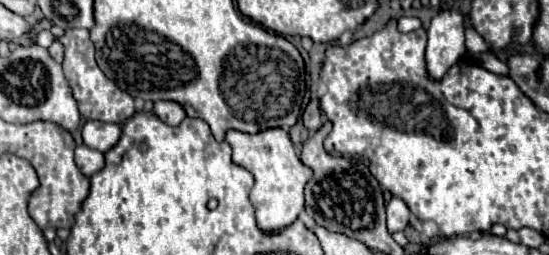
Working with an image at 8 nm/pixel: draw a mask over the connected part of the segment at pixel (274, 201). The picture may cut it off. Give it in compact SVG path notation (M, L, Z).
M267 129L257 135L229 131L225 135L225 141L233 149L233 157L231 157L233 163L247 169L255 177L255 185L251 189L251 203L255 207L257 225L265 233L277 233L293 225L293 221L305 209L303 187L311 179L313 171L301 163L287 133L283 129Z

